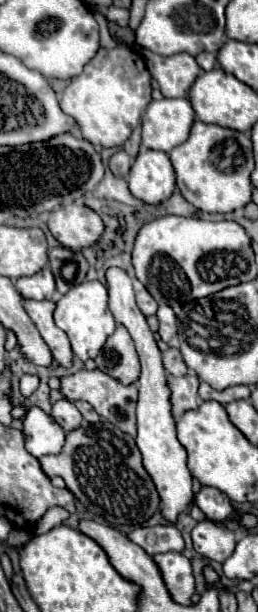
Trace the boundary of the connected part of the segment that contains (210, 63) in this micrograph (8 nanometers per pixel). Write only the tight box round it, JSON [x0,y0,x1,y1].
[195,52,217,70]

